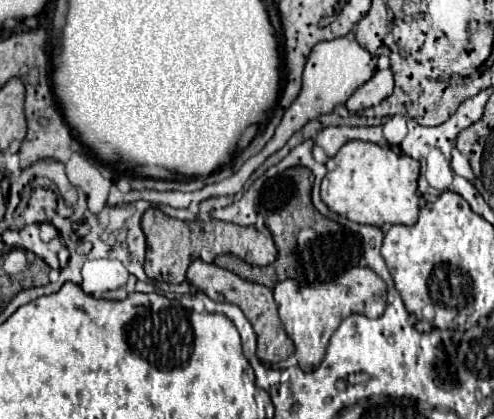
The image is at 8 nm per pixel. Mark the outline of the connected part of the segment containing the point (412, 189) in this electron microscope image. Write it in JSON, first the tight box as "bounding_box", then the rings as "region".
{"bounding_box":[321,142,419,226],"region":[[[347,142],[335,160],[335,170],[327,172],[321,182],[321,198],[331,212],[349,218],[357,224],[405,224],[411,226],[419,214],[419,162],[407,154],[395,154],[391,148],[381,148],[371,142]]]}

